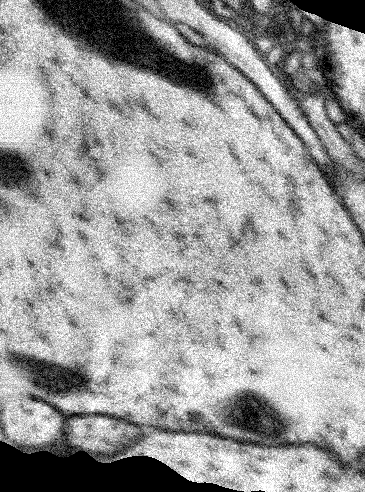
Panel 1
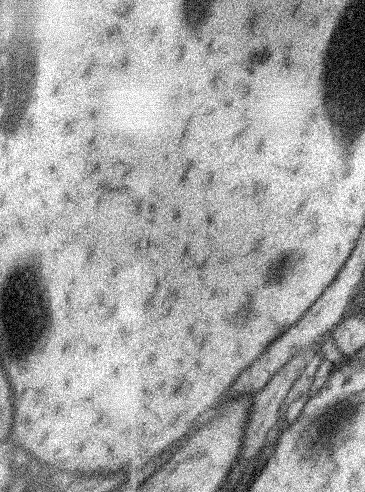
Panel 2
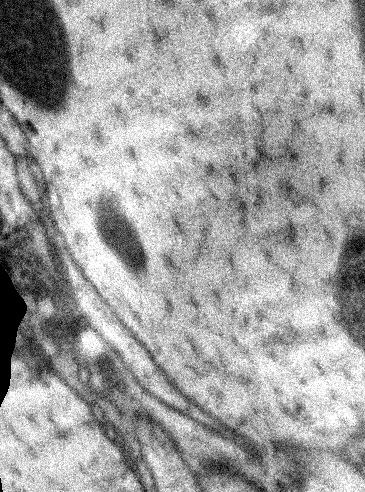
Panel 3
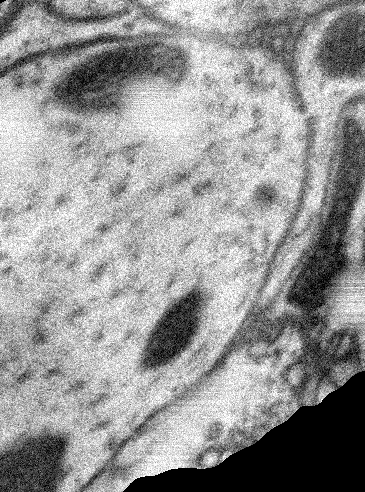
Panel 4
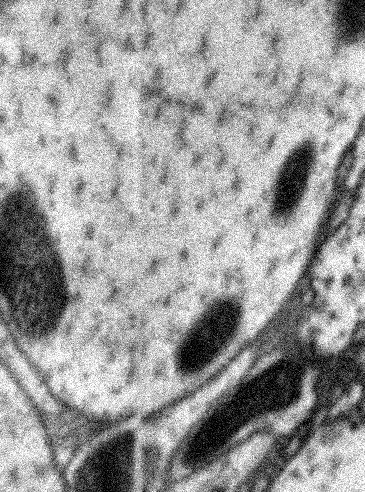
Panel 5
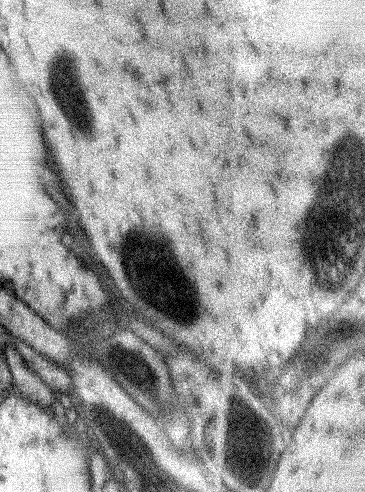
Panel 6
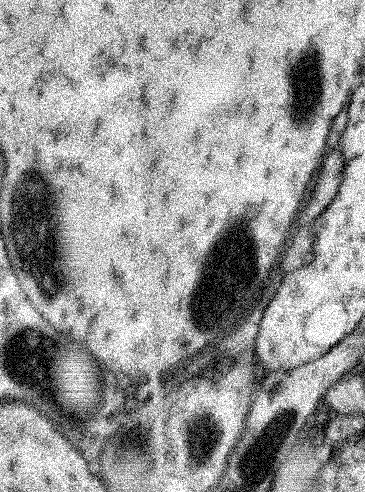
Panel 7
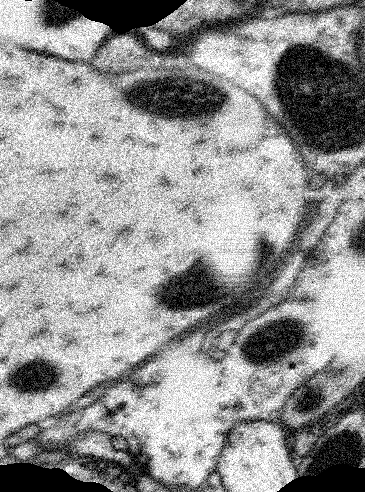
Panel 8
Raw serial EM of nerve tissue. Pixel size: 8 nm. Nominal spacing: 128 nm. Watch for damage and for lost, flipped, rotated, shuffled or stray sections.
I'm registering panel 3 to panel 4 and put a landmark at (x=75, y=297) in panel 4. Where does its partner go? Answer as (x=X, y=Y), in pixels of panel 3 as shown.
(x=180, y=141)

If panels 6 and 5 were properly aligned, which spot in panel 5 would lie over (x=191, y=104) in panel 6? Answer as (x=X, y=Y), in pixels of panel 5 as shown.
(x=184, y=144)

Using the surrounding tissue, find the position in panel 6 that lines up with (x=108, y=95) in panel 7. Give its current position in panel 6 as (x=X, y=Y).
(x=264, y=73)

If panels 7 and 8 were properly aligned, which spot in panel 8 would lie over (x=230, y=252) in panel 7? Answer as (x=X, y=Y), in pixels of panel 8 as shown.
(x=208, y=281)

